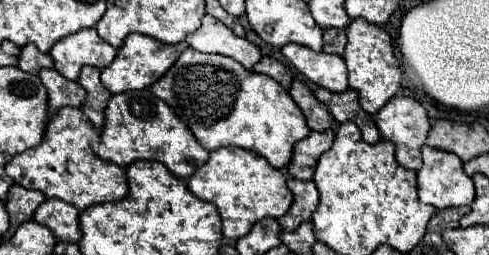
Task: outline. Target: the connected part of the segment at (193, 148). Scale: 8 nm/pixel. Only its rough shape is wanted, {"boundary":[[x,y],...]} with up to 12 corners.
{"boundary":[[150,90],[112,94],[94,154],[156,160],[188,180],[208,160]]}

